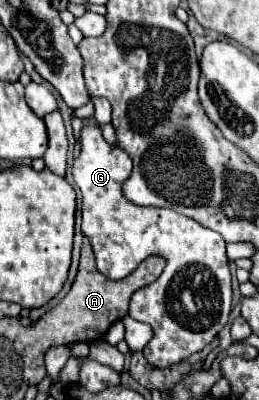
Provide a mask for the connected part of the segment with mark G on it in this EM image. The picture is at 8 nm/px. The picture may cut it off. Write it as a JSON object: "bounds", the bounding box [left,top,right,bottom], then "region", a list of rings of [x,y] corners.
{"bounds":[73,126,231,368],"region":[[[97,126],[83,128],[81,132],[81,154],[73,164],[73,178],[83,196],[83,234],[91,240],[97,268],[107,278],[125,278],[136,269],[147,256],[165,258],[165,268],[153,284],[139,288],[133,294],[129,304],[129,316],[141,322],[147,322],[153,328],[153,338],[145,346],[143,356],[153,368],[171,368],[173,364],[189,358],[191,354],[203,350],[227,324],[227,316],[231,312],[231,272],[227,266],[225,240],[221,234],[201,226],[199,222],[177,214],[169,208],[155,206],[137,206],[123,196],[123,182],[131,176],[131,158],[117,146],[111,146],[103,140],[101,130]]]}

